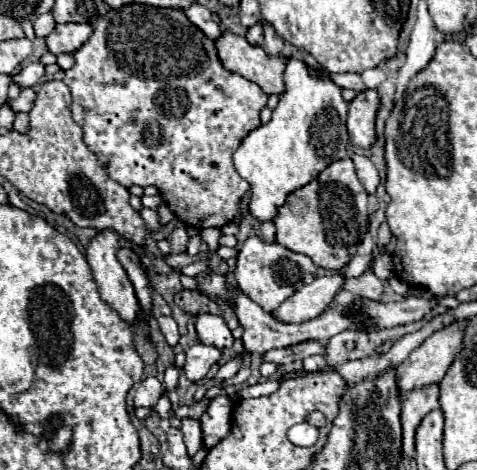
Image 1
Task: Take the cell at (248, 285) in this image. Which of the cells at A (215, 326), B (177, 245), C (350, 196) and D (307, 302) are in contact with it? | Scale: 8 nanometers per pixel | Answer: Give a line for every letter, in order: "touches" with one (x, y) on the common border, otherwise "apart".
A: apart
B: apart
C: touches (297, 252)
D: touches (291, 294)

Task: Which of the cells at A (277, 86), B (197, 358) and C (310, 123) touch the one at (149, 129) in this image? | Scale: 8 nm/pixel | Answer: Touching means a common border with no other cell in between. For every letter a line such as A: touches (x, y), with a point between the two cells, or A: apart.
A: touches (237, 73)
B: apart
C: touches (233, 158)

